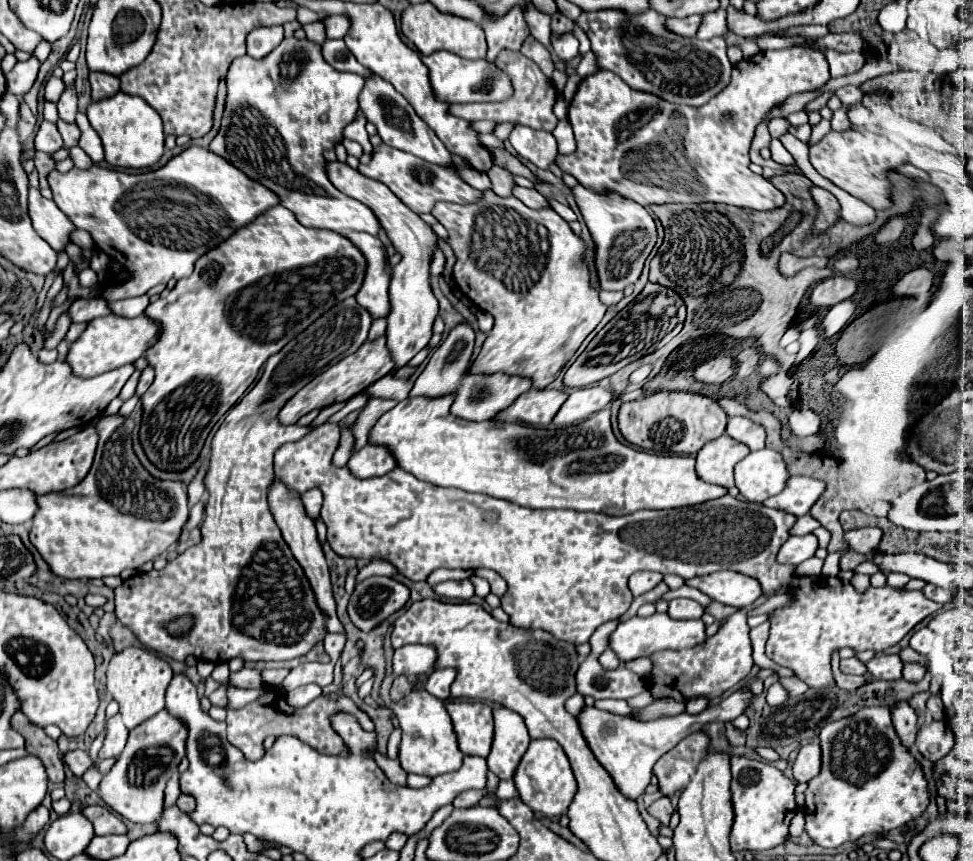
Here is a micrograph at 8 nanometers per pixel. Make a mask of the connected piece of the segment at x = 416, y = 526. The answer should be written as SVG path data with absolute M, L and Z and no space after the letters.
M325 422L315 428L307 438L299 442L283 444L275 452L275 476L287 486L303 494L305 490L319 486L323 490L323 520L327 524L327 540L339 556L353 558L387 558L409 580L427 580L437 568L489 568L495 570L509 586L501 598L503 610L511 616L513 626L543 628L559 640L571 644L589 642L591 634L605 622L619 618L627 612L633 595L627 588L627 580L637 570L653 570L661 574L677 574L681 578L705 576L717 570L733 570L759 580L765 596L783 588L789 602L783 608L769 612L771 634L767 640L767 656L779 664L791 668L811 688L835 686L831 674L831 654L841 648L875 650L883 652L895 646L913 626L923 618L935 614L943 606L931 602L921 590L899 590L891 586L857 592L851 582L843 582L837 576L797 576L795 566L783 566L777 562L781 544L789 538L789 530L795 524L795 516L767 508L763 504L743 502L733 496L709 500L687 508L673 510L639 510L627 516L607 516L597 512L577 510L531 510L507 500L471 494L463 490L437 488L417 480L399 468L385 476L359 480L347 468L333 468L331 456L339 446L339 426Z

